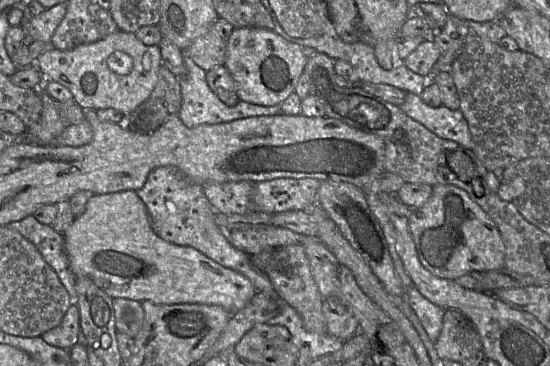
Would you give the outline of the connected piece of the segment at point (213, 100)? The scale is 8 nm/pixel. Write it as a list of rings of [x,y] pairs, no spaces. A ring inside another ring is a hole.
[[[184,55],[184,64],[186,74],[179,77],[182,102],[177,115],[186,127],[193,128],[199,125],[224,123],[248,117],[282,113],[280,105],[263,106],[242,100],[234,106],[228,106],[208,86],[204,69],[197,66],[187,55]]]

